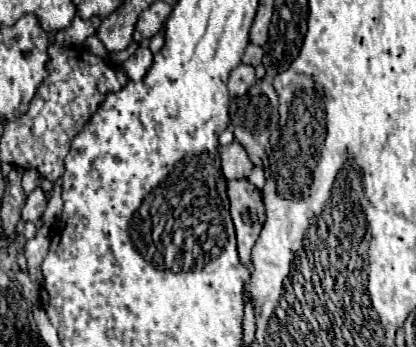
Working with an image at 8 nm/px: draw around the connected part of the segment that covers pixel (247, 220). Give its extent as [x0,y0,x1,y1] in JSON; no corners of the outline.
[228,178,264,270]

